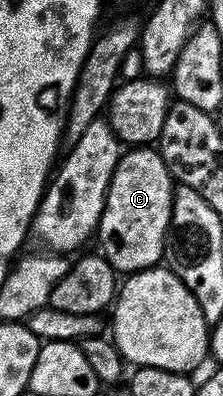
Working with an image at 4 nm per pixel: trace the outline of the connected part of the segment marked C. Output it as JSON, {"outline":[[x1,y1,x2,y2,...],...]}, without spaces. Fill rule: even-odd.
{"outline":[[136,145,133,151,125,150,114,169,114,177,110,181,110,189,106,193,106,201,102,209,102,217,98,228,99,250,108,264,118,273,145,271,147,267,157,266,165,258,168,229,172,225,172,195,174,180,168,171,166,161,159,150,148,145]]}

